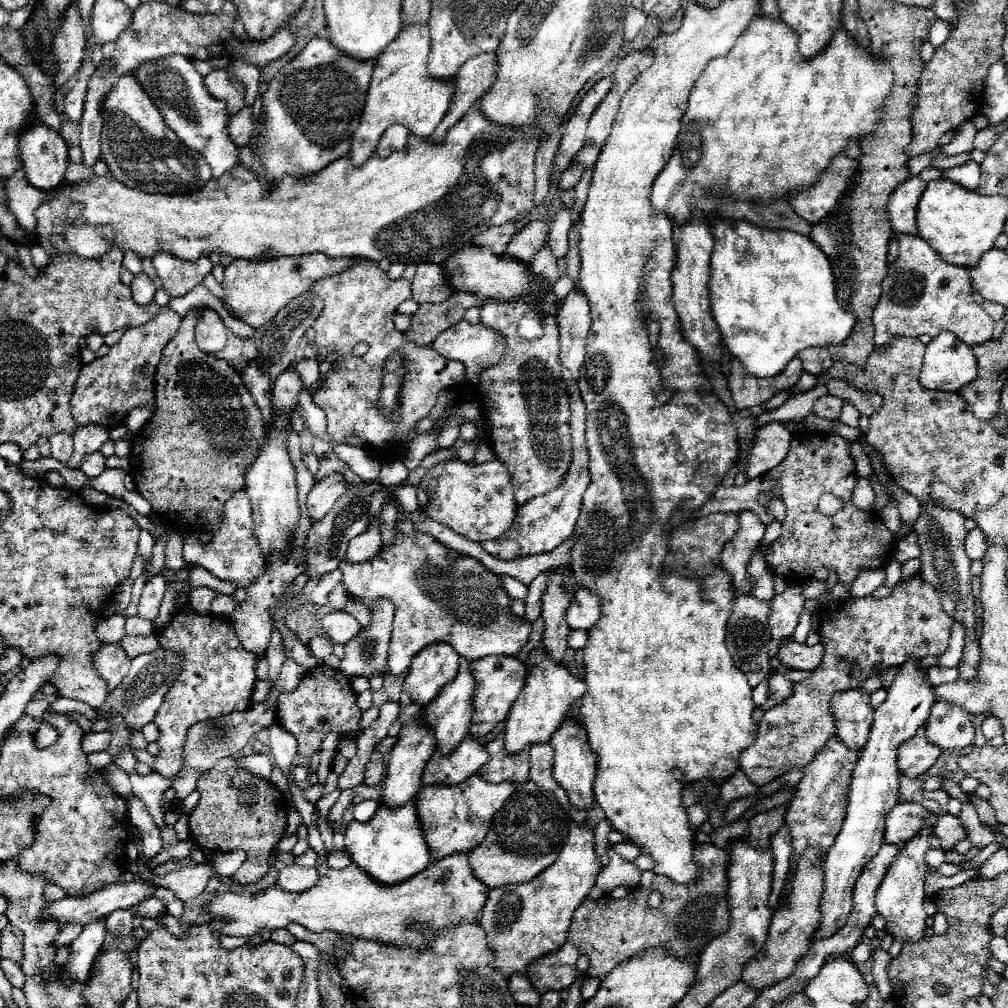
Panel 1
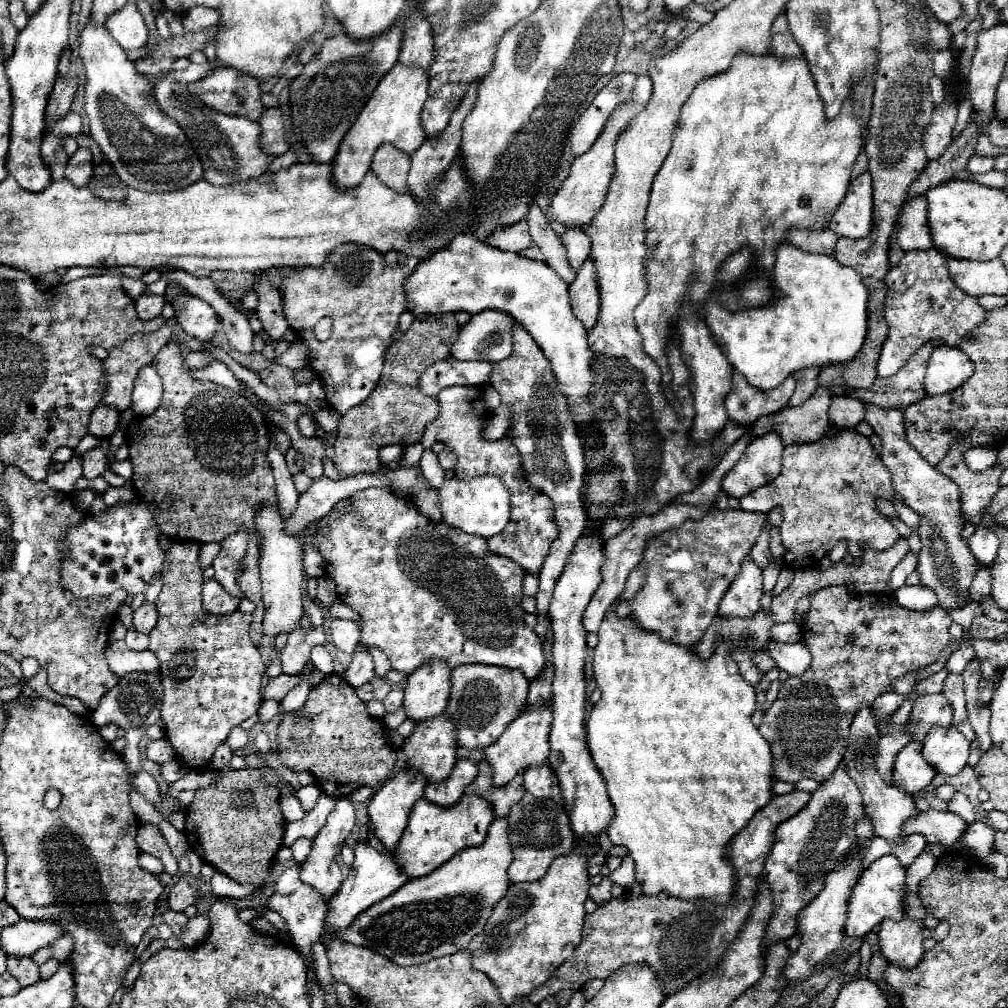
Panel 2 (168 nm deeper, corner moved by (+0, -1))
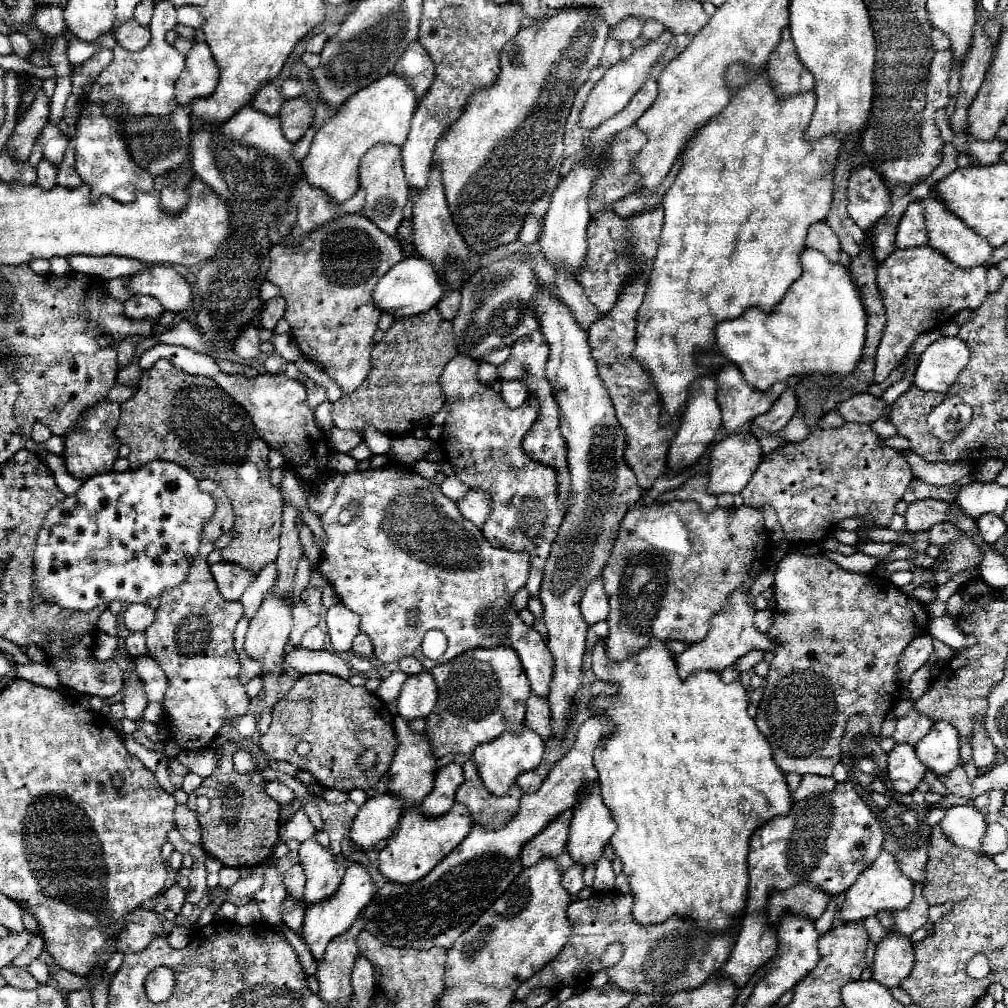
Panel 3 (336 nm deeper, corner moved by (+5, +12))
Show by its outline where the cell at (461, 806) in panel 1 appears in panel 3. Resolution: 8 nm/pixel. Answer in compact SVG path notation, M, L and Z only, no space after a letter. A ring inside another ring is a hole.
M454 804L452 810L438 818L424 818L418 808L408 810L392 834L388 838L386 848L378 856L378 870L386 876L388 882L394 884L412 884L422 880L440 860L448 856L472 830L472 820L468 810L462 804Z

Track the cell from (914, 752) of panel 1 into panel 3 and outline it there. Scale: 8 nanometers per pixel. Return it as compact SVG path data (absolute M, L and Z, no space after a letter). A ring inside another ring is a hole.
M896 744L888 754L888 778L894 790L910 794L916 790L918 782L924 778L926 766L916 758L916 752L910 744Z

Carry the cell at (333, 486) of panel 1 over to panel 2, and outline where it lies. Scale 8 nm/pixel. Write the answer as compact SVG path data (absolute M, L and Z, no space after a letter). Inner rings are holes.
M455 313L417 317L413 325L387 349L383 375L375 391L367 397L367 401L341 415L339 437L333 445L333 465L341 479L359 473L377 473L381 469L379 449L385 445L413 445L421 441L425 425L439 415L439 405L435 397L419 393L417 381L429 365L449 357L449 347L457 339L457 333L459 323Z

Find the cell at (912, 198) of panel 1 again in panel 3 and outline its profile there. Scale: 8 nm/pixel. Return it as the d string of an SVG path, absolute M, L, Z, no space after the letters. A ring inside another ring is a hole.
M916 200L908 206L906 214L902 216L902 222L898 226L896 234L896 248L914 248L914 246L926 246L928 244L928 232L924 224L922 214L922 202Z

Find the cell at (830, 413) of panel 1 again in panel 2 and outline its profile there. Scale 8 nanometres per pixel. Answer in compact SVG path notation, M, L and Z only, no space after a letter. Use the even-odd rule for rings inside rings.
M833 397L831 405L829 405L829 415L831 415L831 423L843 429L851 429L857 423L863 421L863 407L865 403L861 403L859 399L851 399L851 397Z

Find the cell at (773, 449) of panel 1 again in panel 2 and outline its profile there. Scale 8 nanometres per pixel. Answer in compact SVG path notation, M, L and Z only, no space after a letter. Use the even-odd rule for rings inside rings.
M761 435L753 439L747 447L745 455L737 461L737 465L725 475L723 491L731 497L743 497L753 489L769 483L781 471L781 455L783 455L783 441L779 435Z

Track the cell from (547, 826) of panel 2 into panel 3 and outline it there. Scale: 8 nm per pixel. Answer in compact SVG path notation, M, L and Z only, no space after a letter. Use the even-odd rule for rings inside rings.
M566 810L554 822L550 822L536 838L532 838L520 852L522 866L528 868L544 856L556 858L558 854L562 854L566 848L566 840L568 840L570 820L572 820L572 810Z

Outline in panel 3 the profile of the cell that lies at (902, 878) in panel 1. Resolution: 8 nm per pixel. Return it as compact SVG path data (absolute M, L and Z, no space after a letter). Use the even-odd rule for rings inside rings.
M888 932L876 948L876 960L872 966L872 980L886 988L896 988L910 976L914 964L912 942L904 934Z

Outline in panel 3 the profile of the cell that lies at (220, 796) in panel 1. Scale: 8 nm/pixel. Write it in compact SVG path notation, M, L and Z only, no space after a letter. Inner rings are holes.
M246 740L240 744L224 742L222 746L210 744L210 748L214 750L214 754L218 758L218 766L212 776L204 778L204 782L198 790L188 794L188 806L192 810L196 810L198 796L206 796L210 800L208 812L198 814L198 822L202 828L202 848L210 856L218 858L224 866L230 866L230 868L260 866L264 860L268 860L272 856L272 850L278 844L280 804L264 792L266 780L262 778L262 774L258 770L248 772L248 774L236 772L232 756L238 750L248 750L254 756L256 768L266 768L268 760L266 760L264 752L258 748L258 744L254 744L252 740Z

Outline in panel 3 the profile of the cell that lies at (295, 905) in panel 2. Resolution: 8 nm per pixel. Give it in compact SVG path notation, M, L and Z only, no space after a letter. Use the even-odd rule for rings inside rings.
M298 864L298 866L292 866L292 868L284 874L286 890L288 890L288 892L294 896L294 900L300 902L300 904L304 904L304 882L306 882L306 878L304 878L304 870L302 870L300 864Z

